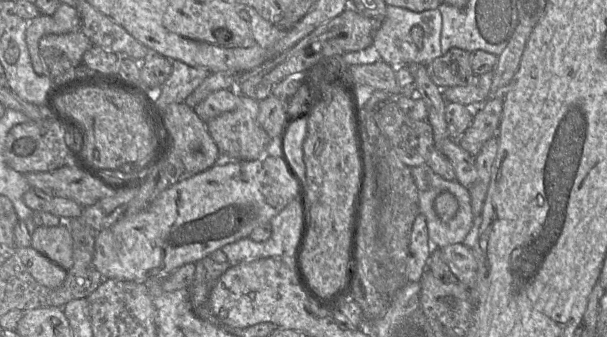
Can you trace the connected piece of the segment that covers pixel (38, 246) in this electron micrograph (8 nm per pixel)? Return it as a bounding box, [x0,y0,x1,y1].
[31,222,73,270]

